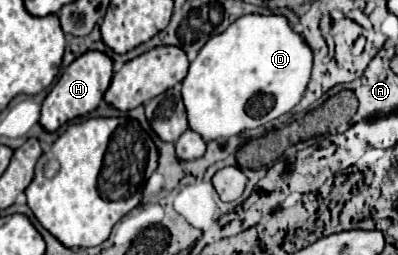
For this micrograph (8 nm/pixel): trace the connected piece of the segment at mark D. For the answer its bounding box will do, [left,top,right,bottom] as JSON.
[182,16,312,142]

